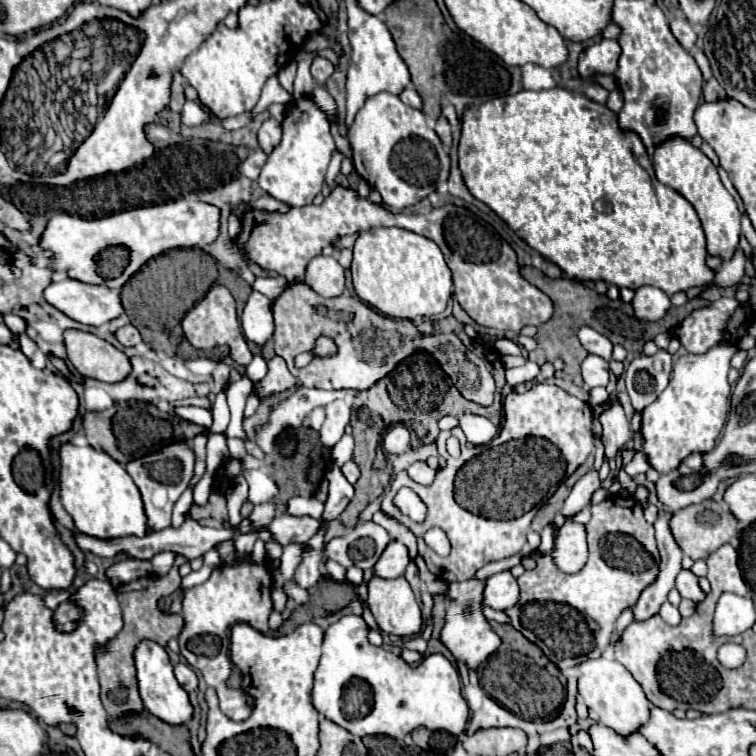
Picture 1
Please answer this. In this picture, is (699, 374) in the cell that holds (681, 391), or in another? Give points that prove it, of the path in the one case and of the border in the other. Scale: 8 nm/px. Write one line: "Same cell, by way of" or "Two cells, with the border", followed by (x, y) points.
Same cell, by way of (689, 382)

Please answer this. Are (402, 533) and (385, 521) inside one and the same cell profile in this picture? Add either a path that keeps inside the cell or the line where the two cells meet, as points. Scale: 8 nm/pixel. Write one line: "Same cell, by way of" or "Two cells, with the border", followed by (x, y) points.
Same cell, by way of (394, 527)

